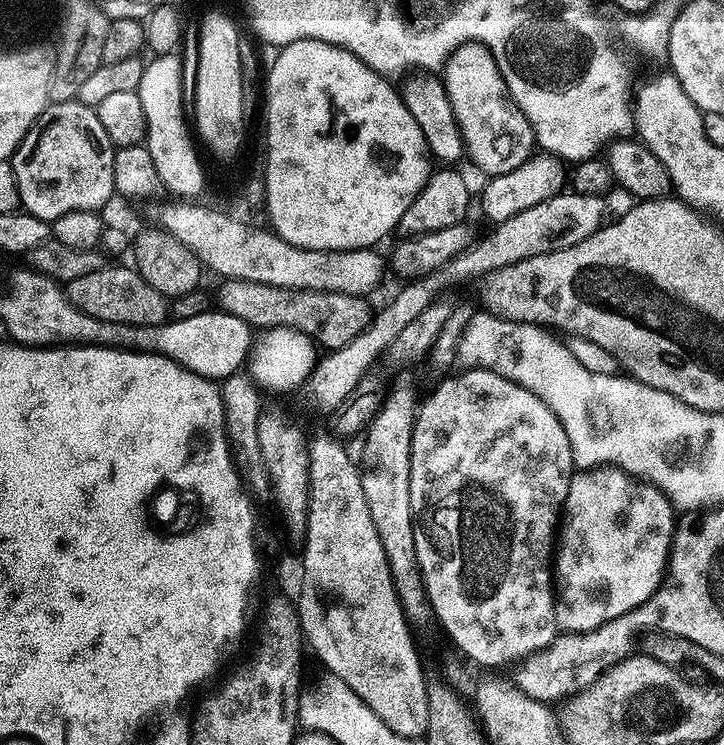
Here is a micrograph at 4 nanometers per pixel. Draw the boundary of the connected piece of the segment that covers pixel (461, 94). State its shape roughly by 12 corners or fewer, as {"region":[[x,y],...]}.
{"region":[[469,42],[444,89],[467,159],[489,177],[534,152],[496,60]]}

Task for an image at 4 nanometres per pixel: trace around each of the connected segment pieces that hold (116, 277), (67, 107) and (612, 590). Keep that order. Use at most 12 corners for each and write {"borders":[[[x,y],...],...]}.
{"borders":[[[135,267],[66,285],[78,310],[115,324],[163,324],[169,301]],[[49,103],[10,158],[20,208],[100,212],[116,148],[93,105]],[[615,466],[577,471],[554,548],[557,629],[642,606],[674,509]]]}

